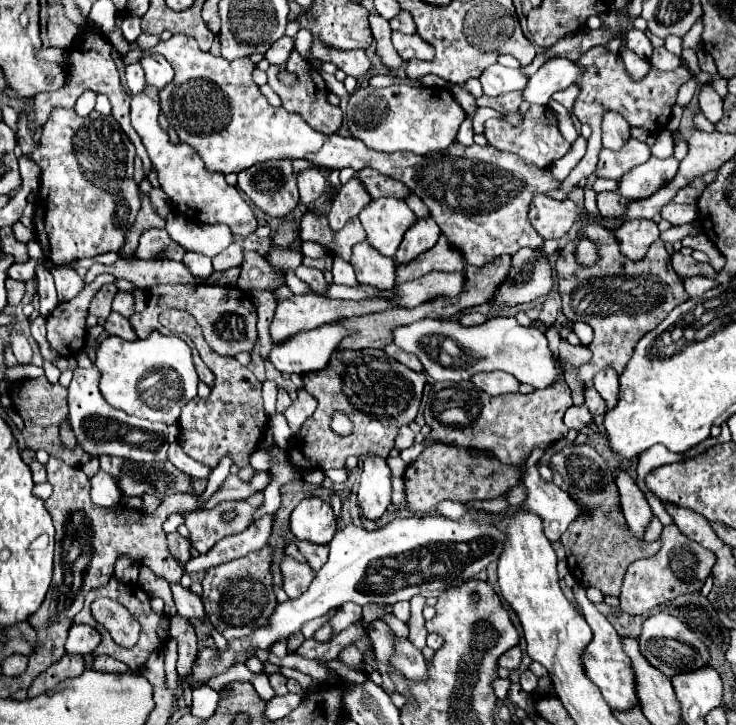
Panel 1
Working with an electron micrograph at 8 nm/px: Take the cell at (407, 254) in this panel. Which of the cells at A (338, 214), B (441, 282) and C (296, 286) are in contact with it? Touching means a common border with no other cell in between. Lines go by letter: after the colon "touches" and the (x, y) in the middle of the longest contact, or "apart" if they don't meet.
A: apart
B: apart
C: apart

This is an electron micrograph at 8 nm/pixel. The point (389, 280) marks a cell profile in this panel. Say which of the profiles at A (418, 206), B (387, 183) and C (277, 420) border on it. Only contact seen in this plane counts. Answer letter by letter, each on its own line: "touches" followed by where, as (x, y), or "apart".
A: apart
B: apart
C: apart

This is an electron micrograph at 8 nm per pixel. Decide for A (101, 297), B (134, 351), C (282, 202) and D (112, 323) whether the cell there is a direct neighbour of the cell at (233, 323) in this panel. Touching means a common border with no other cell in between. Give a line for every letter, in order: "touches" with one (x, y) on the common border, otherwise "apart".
A: apart
B: touches (149, 334)
C: apart
D: touches (133, 328)

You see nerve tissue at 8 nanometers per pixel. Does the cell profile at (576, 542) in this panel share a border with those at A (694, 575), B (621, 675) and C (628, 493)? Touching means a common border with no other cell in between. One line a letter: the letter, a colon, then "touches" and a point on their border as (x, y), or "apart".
A: touches (627, 568)
B: touches (583, 585)
C: touches (629, 528)

